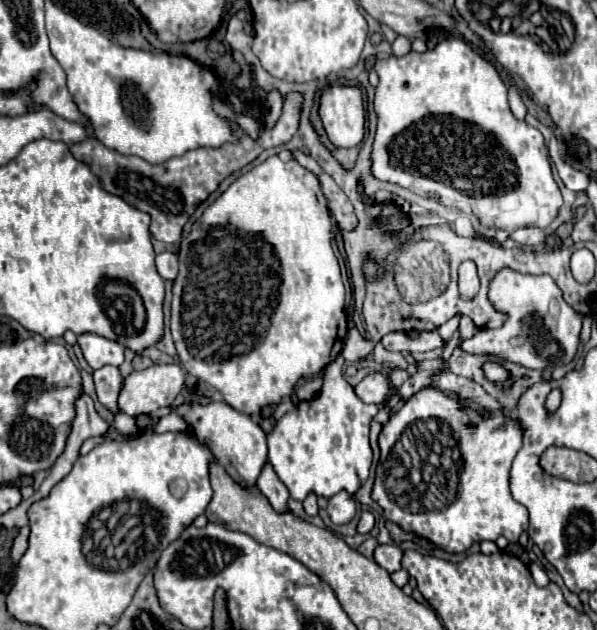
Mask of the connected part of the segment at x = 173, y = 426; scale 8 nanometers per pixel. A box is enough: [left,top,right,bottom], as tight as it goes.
[154,410,188,432]

